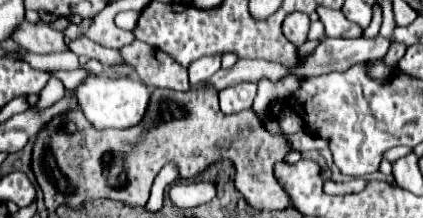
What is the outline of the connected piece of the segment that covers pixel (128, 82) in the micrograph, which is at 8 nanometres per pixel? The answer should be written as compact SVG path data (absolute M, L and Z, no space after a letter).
M88 76L76 90L78 106L84 116L96 128L130 128L136 126L148 108L150 88L134 78L108 78L108 76Z

